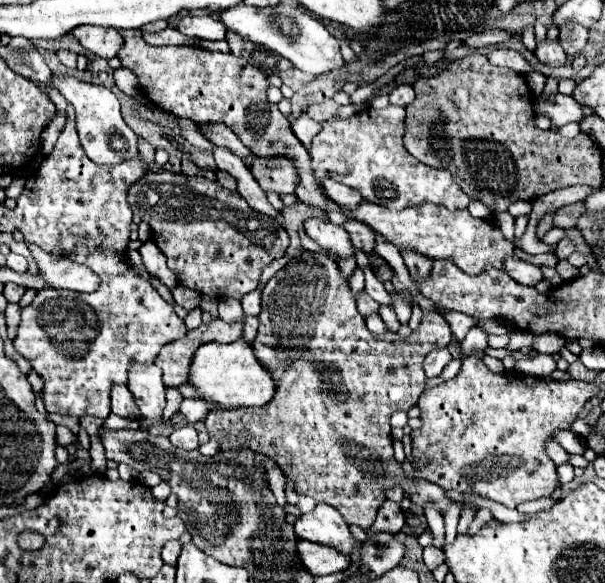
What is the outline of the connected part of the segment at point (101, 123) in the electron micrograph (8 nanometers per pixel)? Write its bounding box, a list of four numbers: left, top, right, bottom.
[51,76,137,164]

